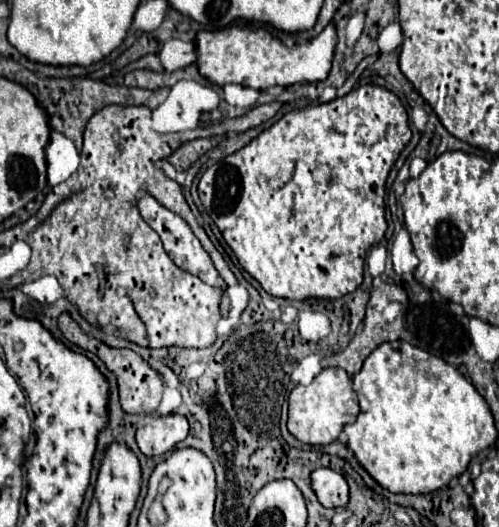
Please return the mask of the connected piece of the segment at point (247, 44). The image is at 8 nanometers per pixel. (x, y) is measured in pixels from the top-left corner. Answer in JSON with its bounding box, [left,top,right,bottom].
[194,23,336,91]

